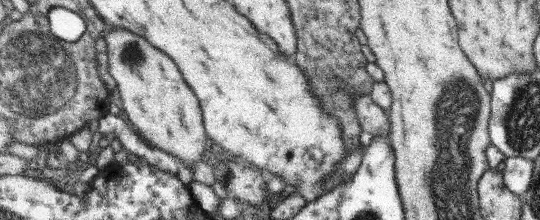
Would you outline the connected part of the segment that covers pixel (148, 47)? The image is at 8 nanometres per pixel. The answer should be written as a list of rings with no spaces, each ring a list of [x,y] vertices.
[[[112,27],[103,40],[107,45],[106,53],[109,56],[110,73],[117,80],[123,110],[143,138],[148,140],[151,146],[181,158],[189,167],[196,164],[198,160],[206,160],[205,152],[210,138],[205,127],[201,102],[197,94],[190,88],[189,83],[185,81],[180,67],[173,58],[154,46],[146,37],[134,34],[134,31],[128,30],[126,27],[121,29]]]

